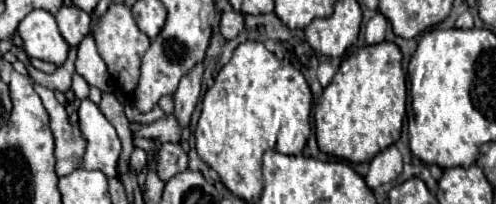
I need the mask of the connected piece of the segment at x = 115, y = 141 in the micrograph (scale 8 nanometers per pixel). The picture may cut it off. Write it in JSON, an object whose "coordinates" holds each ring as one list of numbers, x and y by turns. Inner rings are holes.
{"coordinates":[[85,99,79,105,79,131,87,141,83,167,99,169,109,177,117,175,117,159,121,153,121,141,115,133,115,127,107,121,107,117,99,111,99,107]]}

